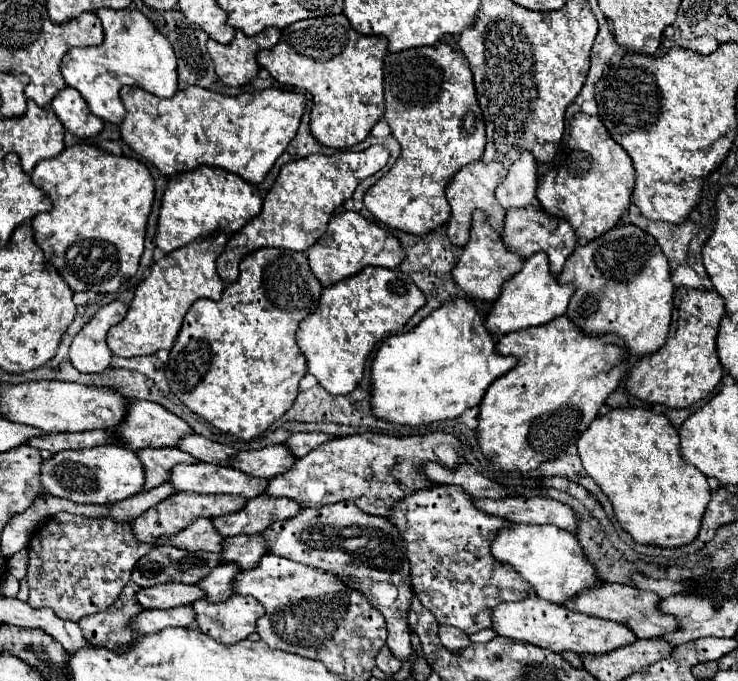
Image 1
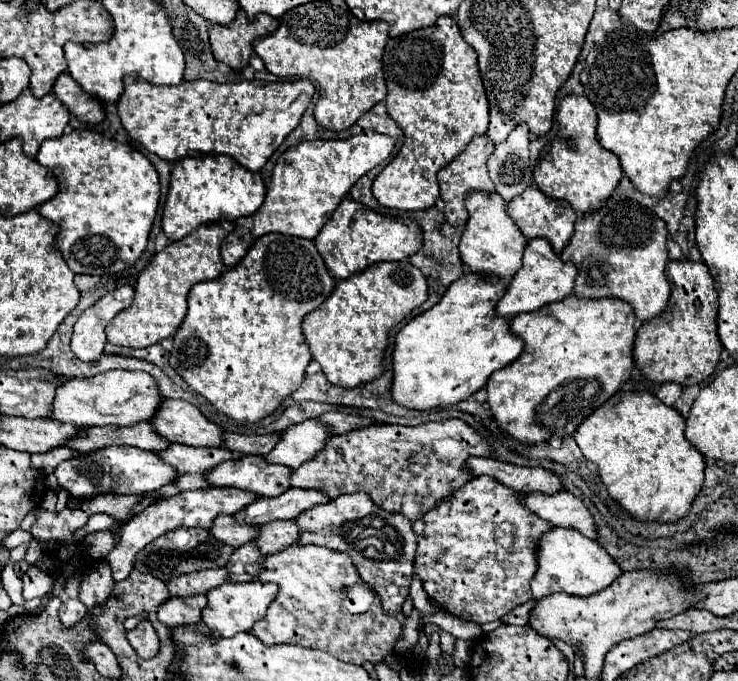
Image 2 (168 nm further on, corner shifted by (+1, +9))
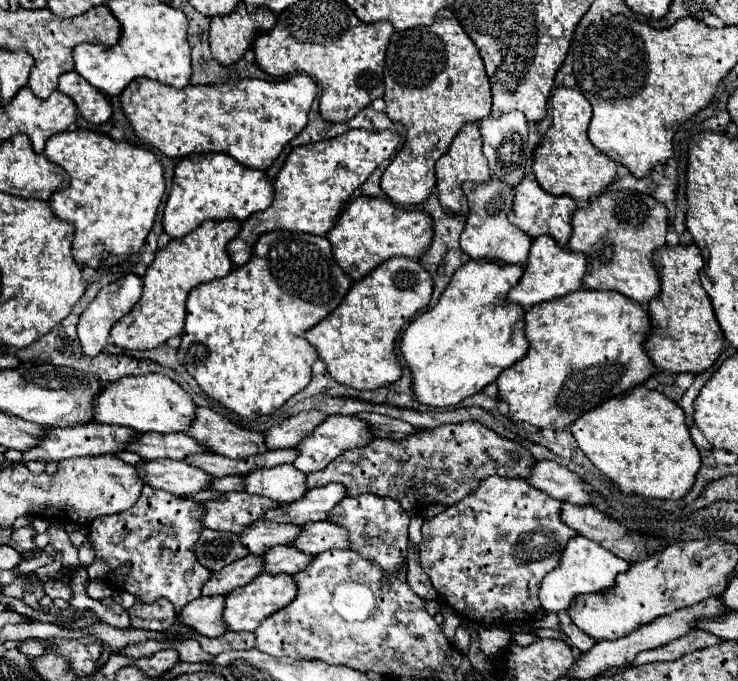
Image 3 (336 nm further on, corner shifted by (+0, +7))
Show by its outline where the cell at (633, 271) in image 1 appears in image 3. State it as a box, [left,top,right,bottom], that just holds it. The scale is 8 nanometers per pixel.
[568,190,668,304]

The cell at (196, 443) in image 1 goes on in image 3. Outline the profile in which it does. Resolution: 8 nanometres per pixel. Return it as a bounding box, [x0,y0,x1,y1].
[264,412,326,450]

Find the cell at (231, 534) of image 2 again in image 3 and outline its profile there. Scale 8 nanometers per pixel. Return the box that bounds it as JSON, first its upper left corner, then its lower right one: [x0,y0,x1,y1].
[238,520,300,556]

